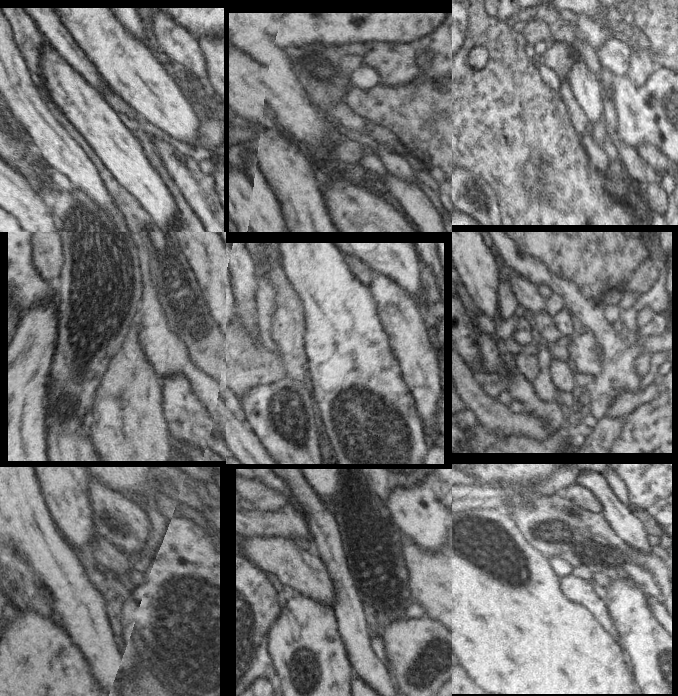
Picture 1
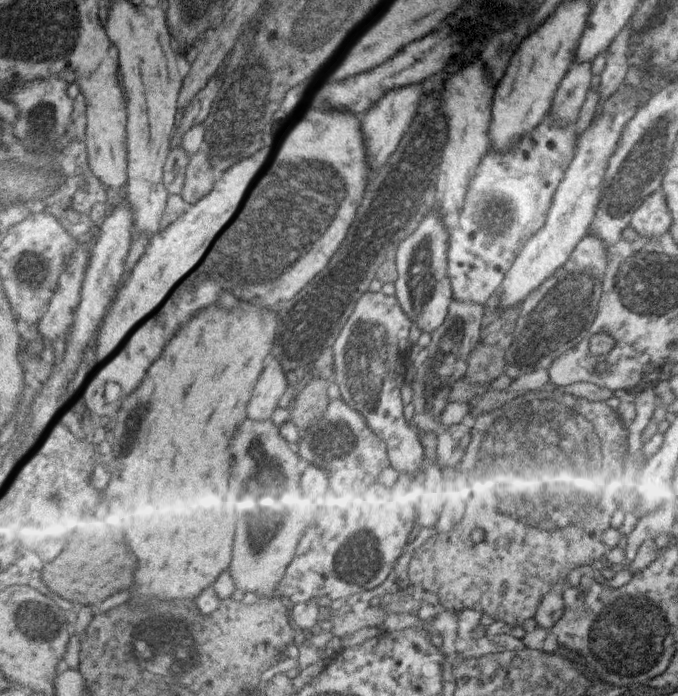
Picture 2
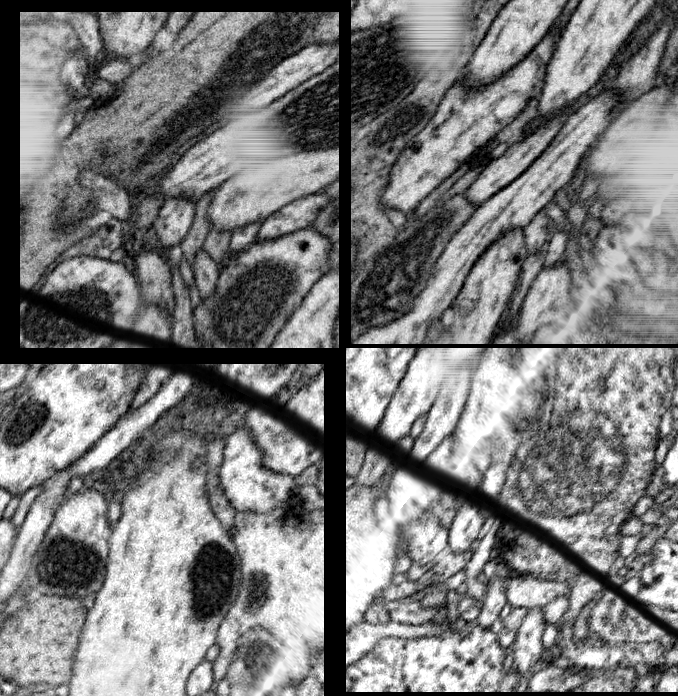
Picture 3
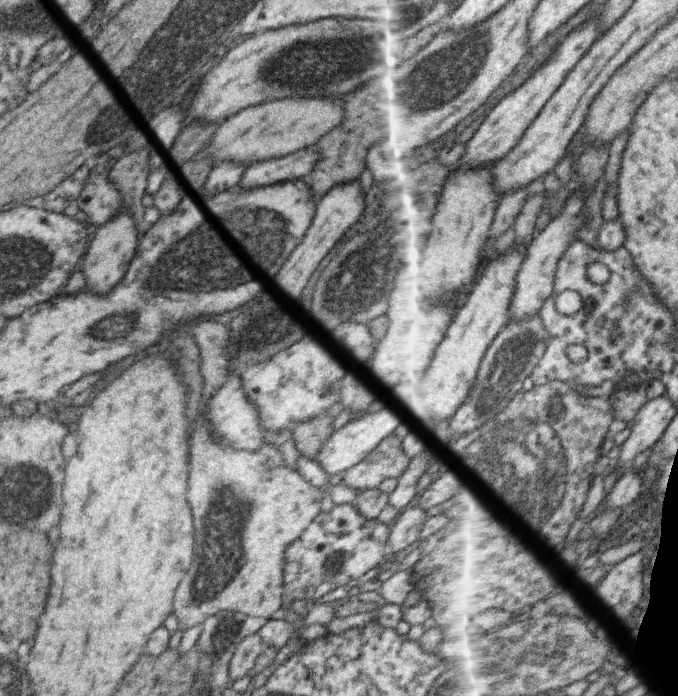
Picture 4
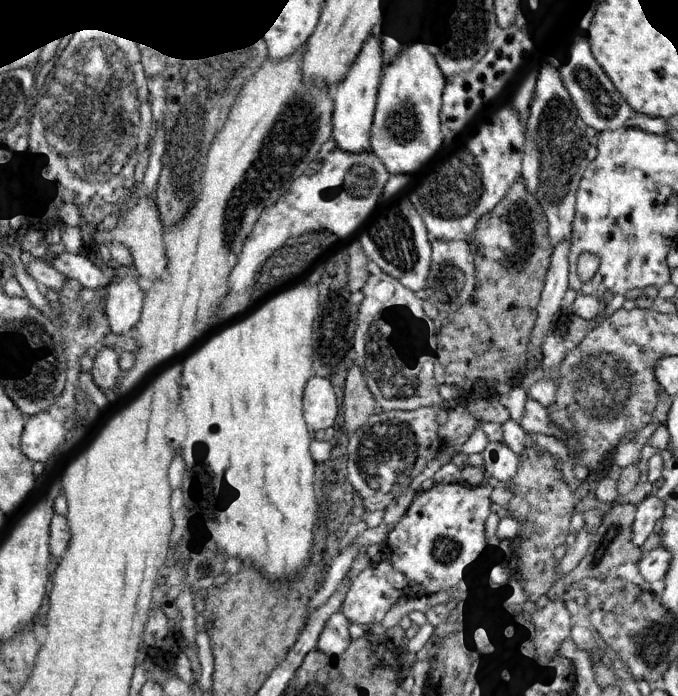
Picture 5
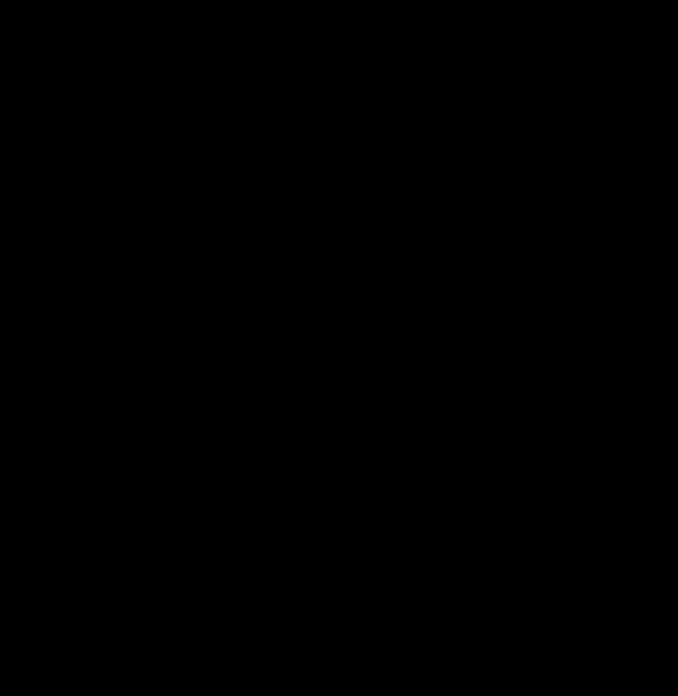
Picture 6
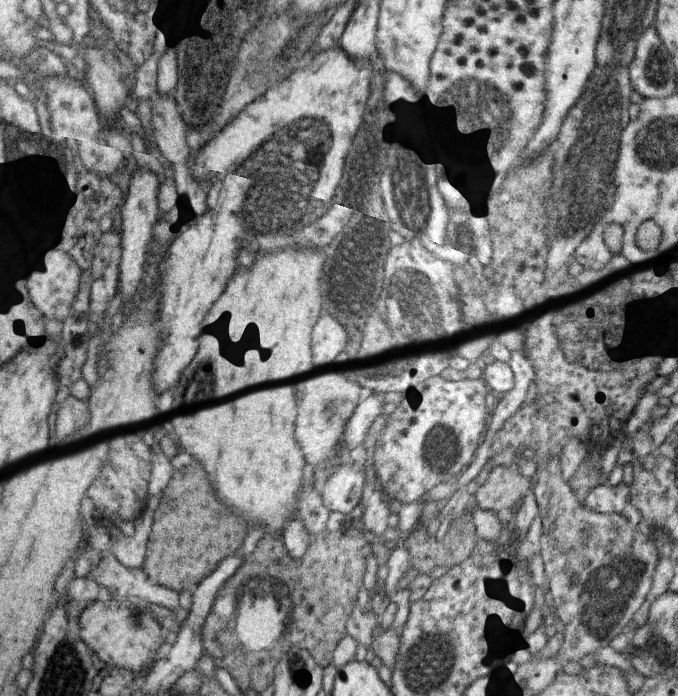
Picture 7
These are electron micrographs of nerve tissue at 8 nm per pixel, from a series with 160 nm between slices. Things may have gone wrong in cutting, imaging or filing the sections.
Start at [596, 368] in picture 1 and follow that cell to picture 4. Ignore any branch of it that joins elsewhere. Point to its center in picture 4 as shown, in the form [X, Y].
[410, 524]

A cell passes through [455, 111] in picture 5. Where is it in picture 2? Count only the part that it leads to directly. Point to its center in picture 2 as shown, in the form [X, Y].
[511, 198]

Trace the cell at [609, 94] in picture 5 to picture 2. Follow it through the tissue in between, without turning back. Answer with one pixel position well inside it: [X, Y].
[653, 219]

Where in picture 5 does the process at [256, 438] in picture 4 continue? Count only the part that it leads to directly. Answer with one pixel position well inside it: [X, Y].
[321, 403]

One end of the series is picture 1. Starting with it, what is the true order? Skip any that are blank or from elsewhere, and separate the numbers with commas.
1, 3, 4, 2, 7, 5

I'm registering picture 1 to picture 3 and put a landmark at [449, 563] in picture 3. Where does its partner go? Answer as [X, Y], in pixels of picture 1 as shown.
[587, 362]

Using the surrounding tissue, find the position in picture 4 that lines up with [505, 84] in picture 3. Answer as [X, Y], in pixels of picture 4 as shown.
[450, 83]

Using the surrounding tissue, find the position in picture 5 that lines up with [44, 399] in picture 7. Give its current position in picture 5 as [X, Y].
[38, 529]

